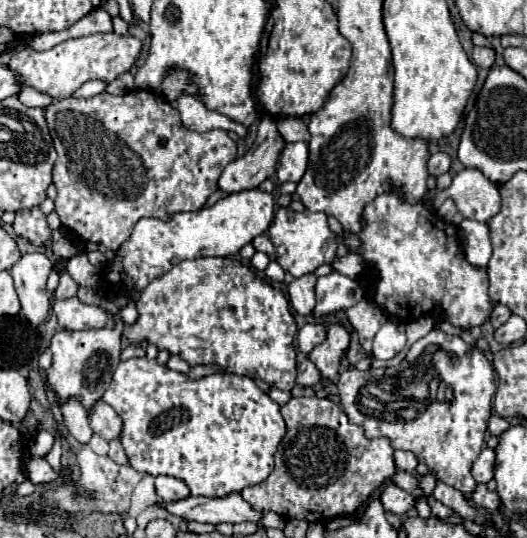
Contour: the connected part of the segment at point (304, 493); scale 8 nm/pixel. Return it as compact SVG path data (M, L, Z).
M292 396L280 408L286 420L286 436L282 438L278 452L276 452L276 466L270 478L260 482L258 486L248 486L242 490L242 498L256 510L272 510L286 520L298 518L306 522L324 522L332 516L352 516L378 488L384 480L392 476L394 470L394 448L388 438L368 438L364 428L350 422L340 404L332 402L330 398L316 398L316 396Z

